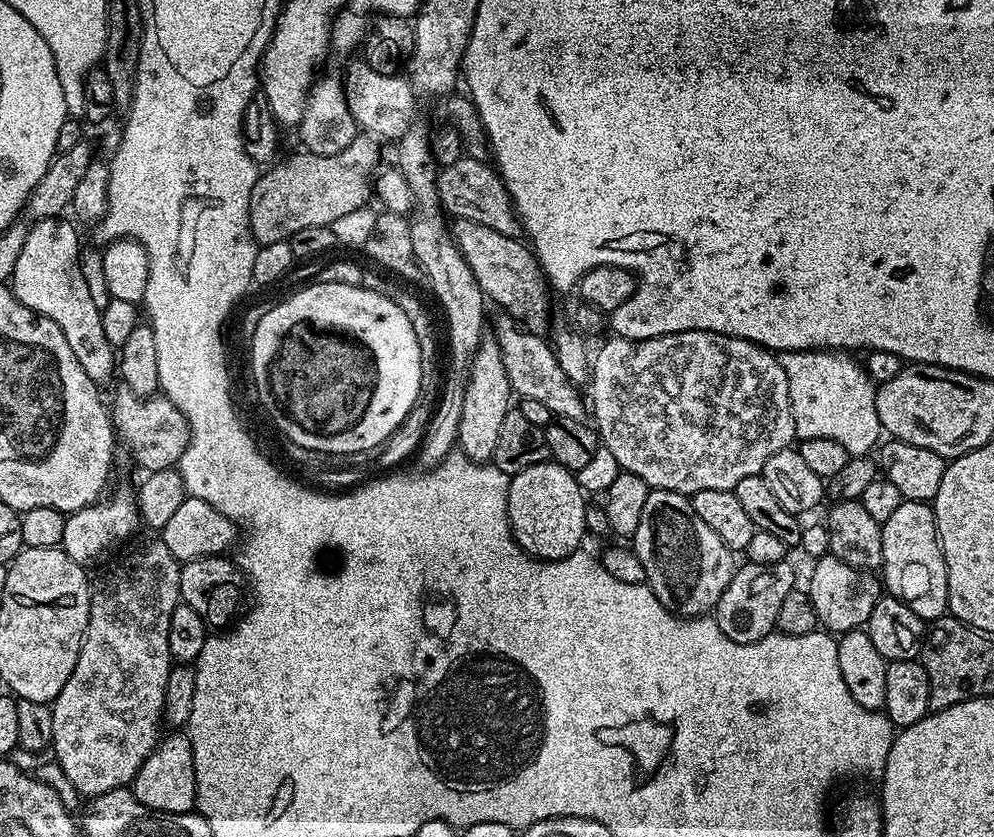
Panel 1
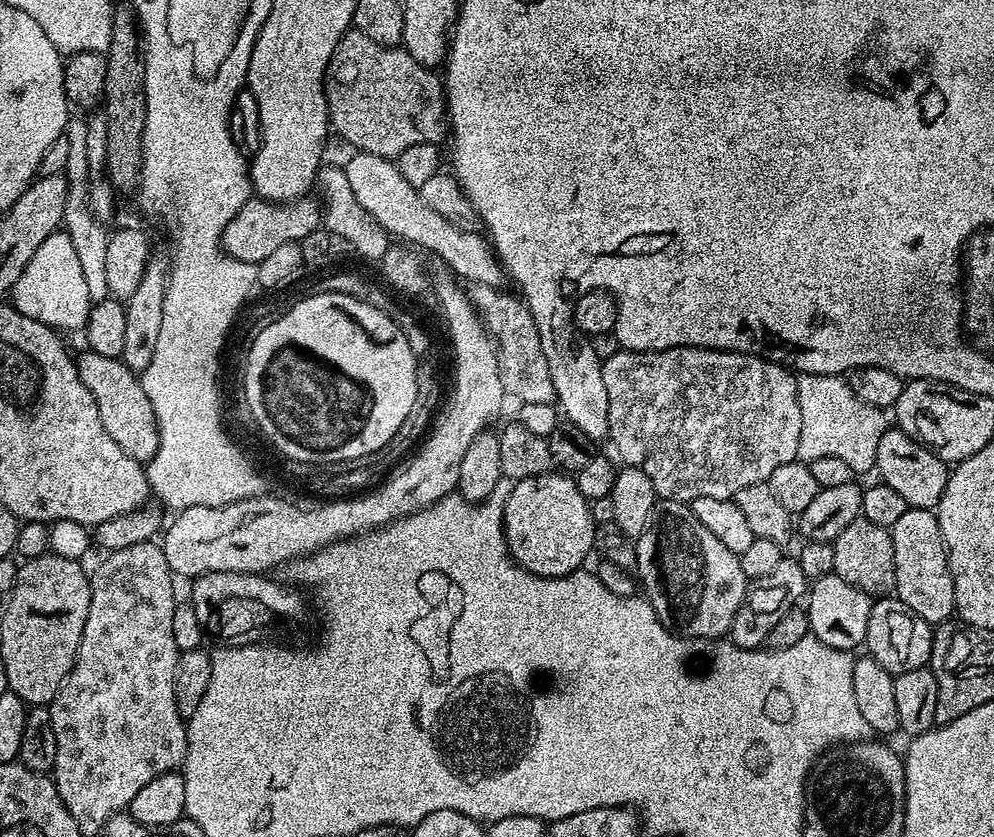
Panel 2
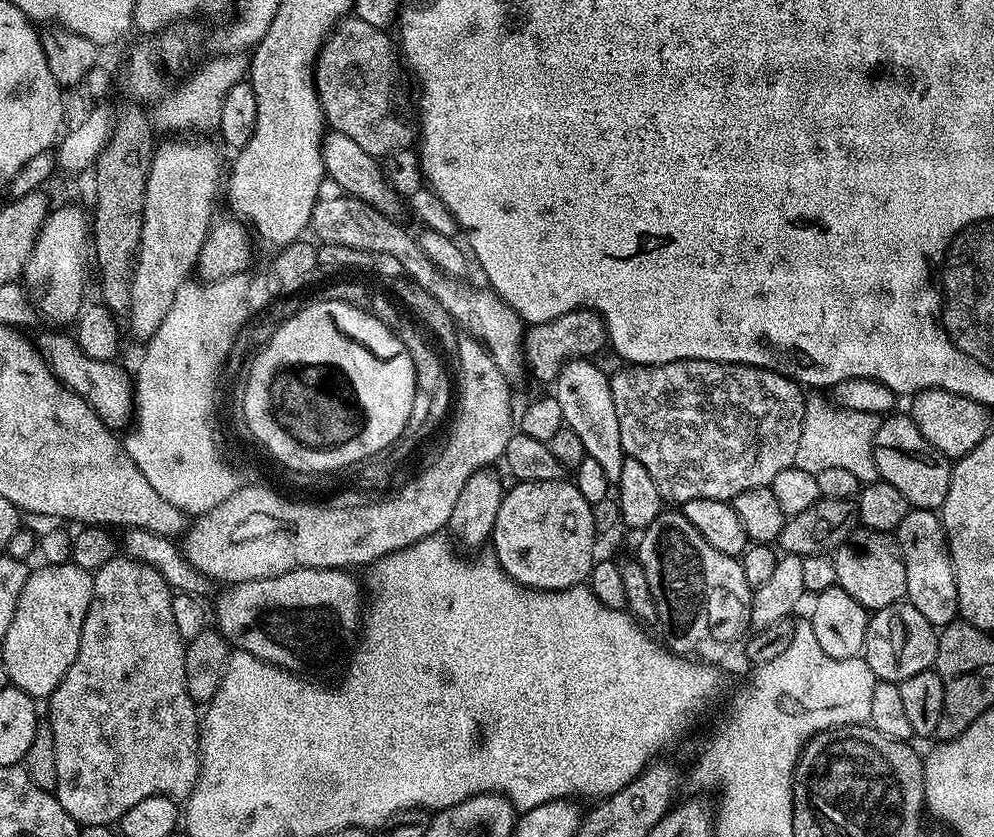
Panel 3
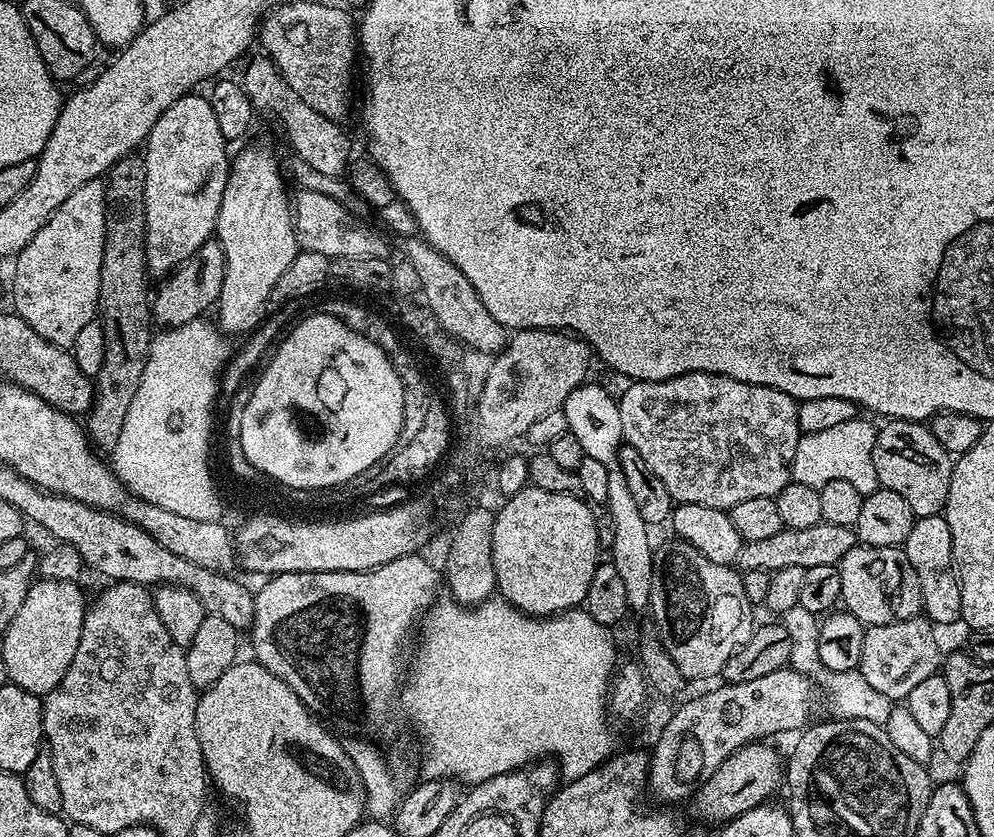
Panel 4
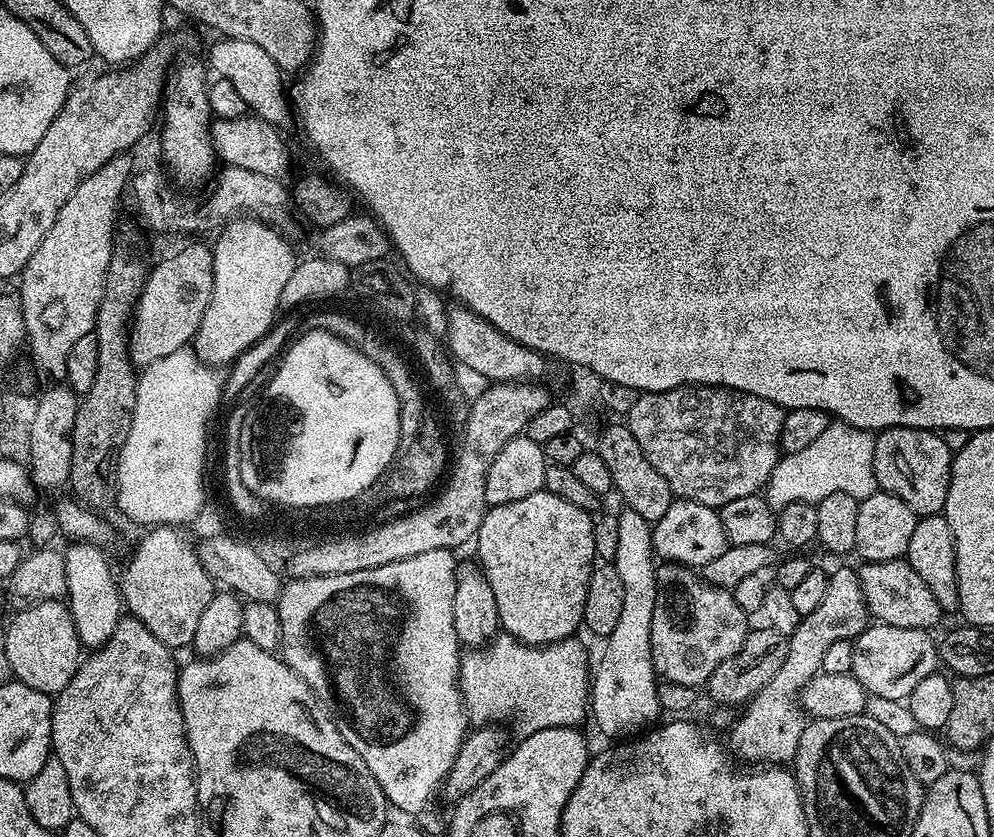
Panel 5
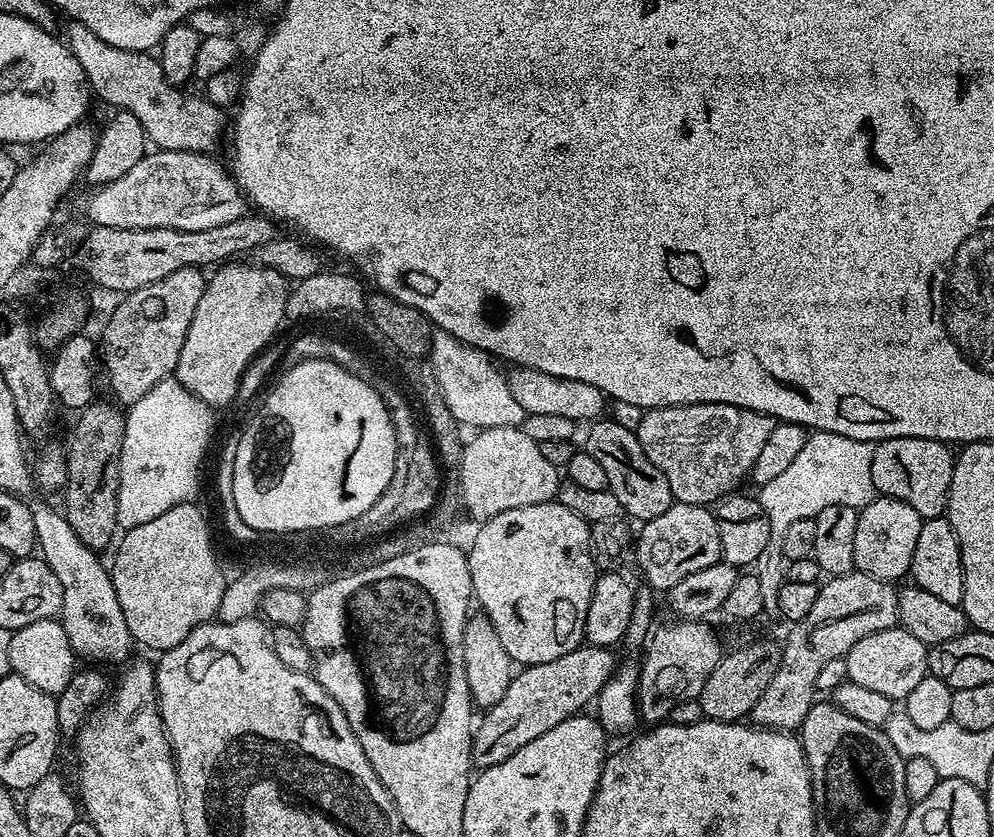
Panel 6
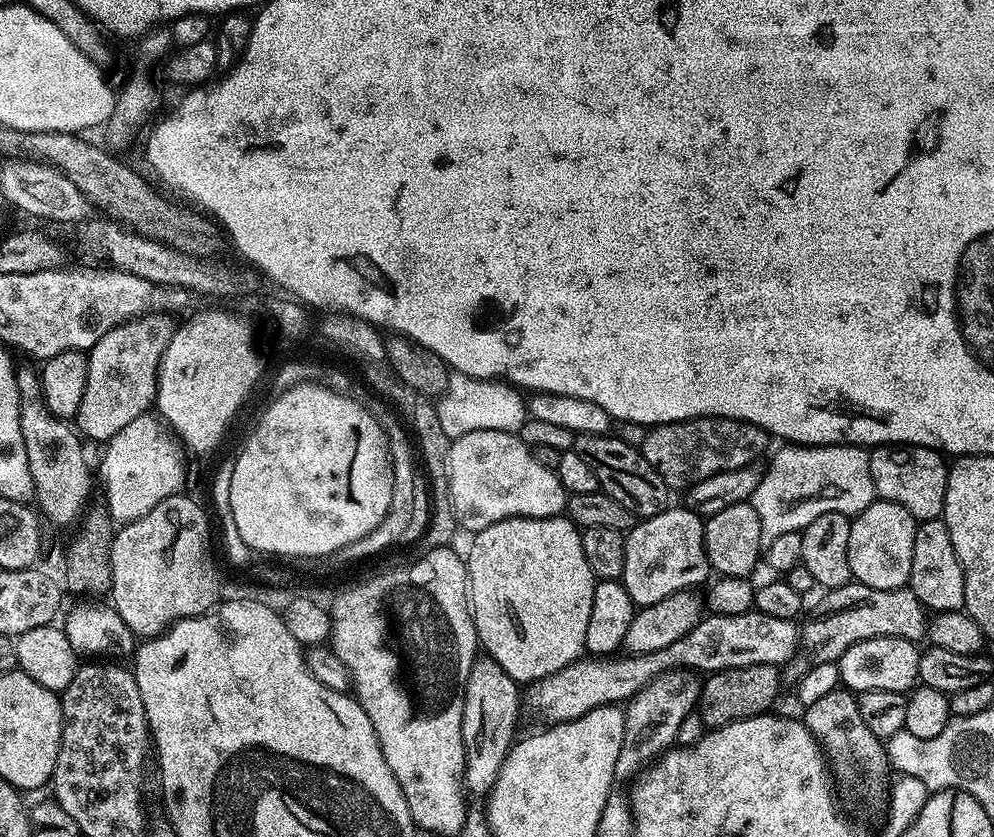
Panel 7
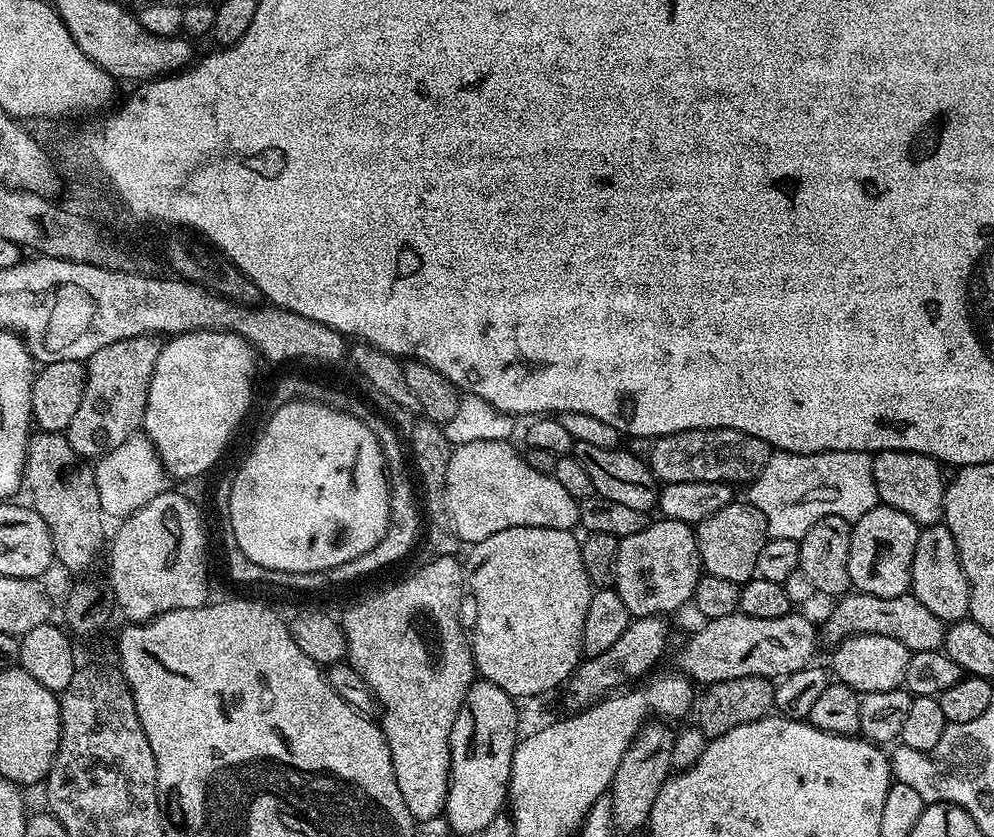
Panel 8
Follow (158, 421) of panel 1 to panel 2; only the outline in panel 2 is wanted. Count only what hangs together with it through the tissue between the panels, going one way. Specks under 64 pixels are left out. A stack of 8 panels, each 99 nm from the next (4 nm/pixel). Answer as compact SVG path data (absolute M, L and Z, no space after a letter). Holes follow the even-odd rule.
M87 350L81 352L81 356L75 357L76 369L86 390L90 390L90 394L94 394L98 414L106 426L106 434L110 434L110 438L114 438L114 442L118 442L118 446L122 446L122 450L131 460L141 462L152 460L160 445L160 431L154 414L154 406L150 402L150 398L146 398L146 390L140 384L137 373L133 372L131 368L127 368L121 359L102 358L102 354L94 354Z

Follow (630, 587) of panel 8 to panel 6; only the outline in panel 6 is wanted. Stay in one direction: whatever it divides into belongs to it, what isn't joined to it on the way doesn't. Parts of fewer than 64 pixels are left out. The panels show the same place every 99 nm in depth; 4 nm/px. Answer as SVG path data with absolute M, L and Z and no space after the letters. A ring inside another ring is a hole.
M672 503L666 514L658 514L658 518L643 521L642 527L634 540L634 562L640 567L645 576L647 587L652 590L667 590L673 588L686 574L695 574L698 570L706 570L706 566L721 563L720 539L718 538L718 522L716 513L711 507L703 504L677 504Z

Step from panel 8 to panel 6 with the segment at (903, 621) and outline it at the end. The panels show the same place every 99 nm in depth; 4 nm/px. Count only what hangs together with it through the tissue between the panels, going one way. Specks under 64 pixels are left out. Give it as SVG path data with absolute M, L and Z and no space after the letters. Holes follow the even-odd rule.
M853 570L825 579L819 589L810 614L787 629L788 637L782 640L782 662L774 678L770 678L770 686L766 686L762 698L752 707L753 725L777 730L799 729L812 709L822 666L847 656L854 642L862 642L866 634L897 627L898 592L887 580L870 578L870 574Z

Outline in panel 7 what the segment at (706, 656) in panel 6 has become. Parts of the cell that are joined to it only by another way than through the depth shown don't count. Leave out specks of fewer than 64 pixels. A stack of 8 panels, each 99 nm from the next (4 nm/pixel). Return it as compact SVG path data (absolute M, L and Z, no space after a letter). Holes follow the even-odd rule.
M671 668L655 676L638 694L627 701L624 708L622 750L616 763L616 780L631 781L653 760L664 755L676 744L678 726L697 707L702 680L697 673L686 668Z

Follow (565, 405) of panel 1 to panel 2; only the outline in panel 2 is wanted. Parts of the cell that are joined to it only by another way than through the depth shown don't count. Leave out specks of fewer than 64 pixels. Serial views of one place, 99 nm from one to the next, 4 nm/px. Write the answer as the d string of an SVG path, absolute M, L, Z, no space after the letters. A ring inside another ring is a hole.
M469 283L466 288L470 302L476 307L476 313L484 323L489 338L496 347L496 357L498 358L498 374L502 378L502 386L509 397L512 396L516 402L525 404L526 402L546 402L553 403L557 399L554 382L550 378L550 368L547 365L546 357L539 345L538 325L535 316L530 314L527 304L519 295L510 296L501 287L494 288L485 284Z

